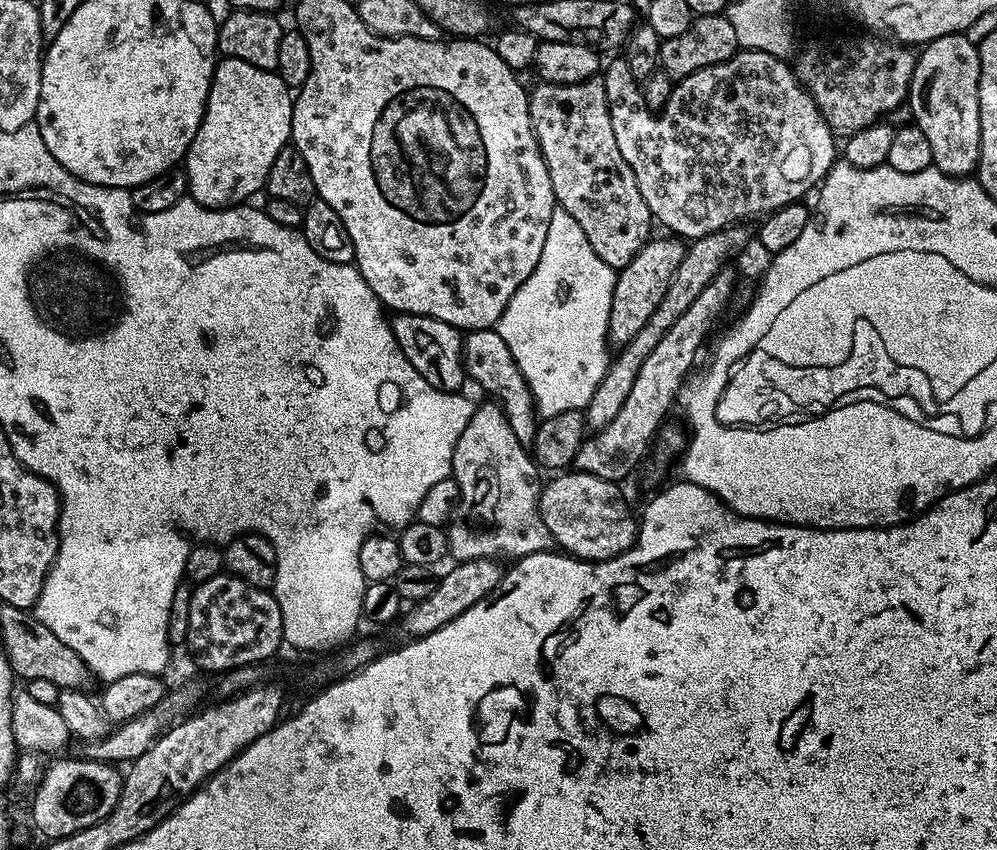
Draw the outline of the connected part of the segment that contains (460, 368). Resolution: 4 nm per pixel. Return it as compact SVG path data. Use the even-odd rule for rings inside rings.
M395 313L390 320L392 333L410 366L443 392L460 392L466 384L464 371L464 336L461 329L450 326L446 322L438 322L438 318L430 318L422 314Z

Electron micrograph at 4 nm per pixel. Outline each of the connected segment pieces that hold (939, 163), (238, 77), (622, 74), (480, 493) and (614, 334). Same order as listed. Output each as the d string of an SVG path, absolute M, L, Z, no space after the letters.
M965 33L934 38L919 49L906 104L912 107L911 119L930 141L933 165L948 176L971 177L980 163L979 81L980 50Z
M238 58L221 59L212 71L212 85L198 134L194 134L194 142L190 142L182 161L184 173L188 175L188 196L207 208L231 208L251 201L248 199L267 185L274 158L289 147L293 99L286 82L282 82L275 71L250 66L250 62L242 62Z
M747 50L737 51L735 56L729 60L723 60L717 64L711 64L700 68L694 74L679 77L672 85L672 93L666 102L664 109L659 114L652 112L644 101L644 93L639 81L636 81L630 72L630 66L623 58L607 61L602 72L602 79L606 86L606 102L610 106L610 126L614 130L614 139L618 141L618 150L622 150L622 158L634 170L634 178L638 182L638 190L642 190L642 198L646 198L646 206L650 206L650 214L661 229L691 242L702 238L706 234L714 234L723 228L730 228L734 224L748 222L751 216L763 217L769 212L795 204L805 199L808 191L815 189L823 181L824 176L838 160L838 140L834 135L832 127L824 121L814 98L800 79L796 77L793 65L785 62L779 56L771 56L765 52L749 52Z
M487 402L473 411L466 430L454 446L452 476L460 487L460 505L446 525L448 550L453 561L496 560L500 556L519 558L535 552L546 552L553 547L554 541L550 530L540 517L541 473L530 455L529 449L512 436L510 422L504 416L504 410L495 402Z
M660 234L649 239L648 243L634 254L634 258L626 267L619 269L614 286L614 302L610 310L608 323L608 339L613 345L622 346L646 326L646 318L654 314L658 302L666 294L666 286L670 286L670 278L674 278L674 270L678 270L678 262L682 262L686 247L683 239L672 234Z

